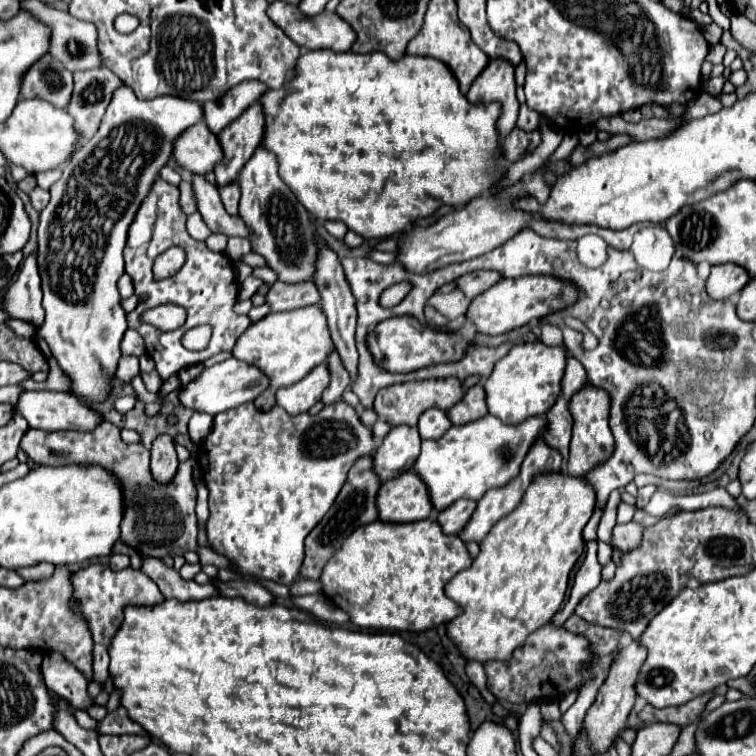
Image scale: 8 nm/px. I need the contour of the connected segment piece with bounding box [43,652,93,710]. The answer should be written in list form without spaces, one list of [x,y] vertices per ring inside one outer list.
[[[45,654],[43,678],[49,690],[67,698],[71,704],[75,704],[75,708],[87,710],[89,706],[93,706],[93,700],[87,696],[87,678],[79,670],[75,670],[71,662],[67,664],[67,658],[63,658],[63,654]]]

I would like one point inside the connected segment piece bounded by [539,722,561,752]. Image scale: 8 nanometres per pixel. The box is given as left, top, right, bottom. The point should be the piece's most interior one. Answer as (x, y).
(548, 734)

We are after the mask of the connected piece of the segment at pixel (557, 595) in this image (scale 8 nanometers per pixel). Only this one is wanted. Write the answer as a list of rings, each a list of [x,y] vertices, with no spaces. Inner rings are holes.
[[[557,472],[557,474],[541,474],[541,476],[537,476],[535,482],[527,488],[527,492],[525,492],[521,504],[519,504],[507,518],[499,520],[499,522],[491,528],[491,532],[483,538],[483,542],[481,542],[481,552],[479,552],[479,556],[473,560],[471,568],[459,572],[459,574],[457,574],[451,582],[447,582],[447,586],[445,586],[445,594],[447,594],[453,602],[457,602],[457,606],[461,608],[461,614],[459,614],[457,618],[453,618],[453,620],[447,624],[445,630],[447,630],[447,636],[453,640],[455,648],[459,650],[459,654],[461,654],[467,662],[469,662],[469,660],[477,660],[477,662],[485,664],[485,662],[489,662],[489,660],[511,660],[513,650],[517,650],[519,646],[523,646],[525,638],[527,638],[533,630],[539,630],[541,626],[545,626],[545,624],[555,616],[555,612],[561,608],[561,602],[563,602],[563,598],[565,598],[569,572],[573,570],[577,558],[581,556],[581,552],[583,552],[583,548],[585,548],[581,532],[583,532],[585,524],[589,522],[593,510],[595,510],[595,492],[593,492],[591,484],[589,484],[585,478],[571,478],[571,476],[565,476],[565,474],[559,474],[559,472]]]

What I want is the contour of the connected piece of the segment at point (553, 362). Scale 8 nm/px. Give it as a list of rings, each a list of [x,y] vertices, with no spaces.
[[[541,340],[513,346],[511,352],[495,364],[491,376],[483,384],[489,414],[501,418],[505,424],[519,424],[531,416],[547,414],[561,394],[567,354],[565,346],[545,346]]]

